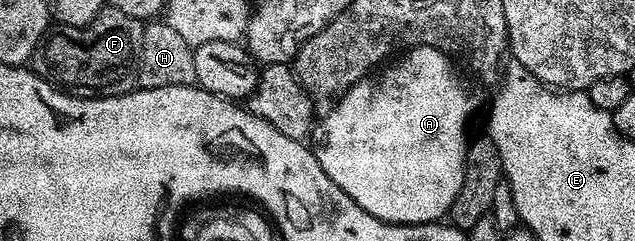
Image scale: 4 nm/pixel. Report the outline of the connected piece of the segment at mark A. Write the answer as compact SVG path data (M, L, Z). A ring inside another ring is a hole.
M420 46L406 49L402 55L392 59L386 67L379 70L384 70L384 72L376 71L374 74L356 82L344 96L338 97L328 107L332 108L328 110L327 117L320 124L318 121L313 151L317 162L321 162L321 170L325 170L325 174L329 174L331 181L341 190L345 190L345 194L349 194L349 198L353 198L353 202L357 202L357 206L361 206L361 210L373 214L373 218L384 220L390 224L434 224L442 221L450 213L453 198L457 198L457 190L461 190L461 182L465 178L465 170L467 169L469 136L463 133L467 128L463 119L471 112L471 96L467 93L467 88L463 85L458 70L451 64L454 64L452 57L441 51L440 48Z

